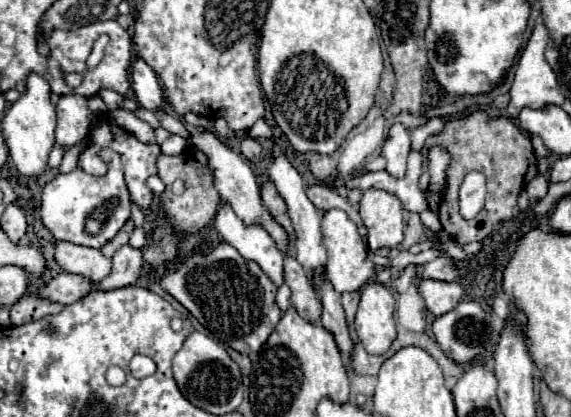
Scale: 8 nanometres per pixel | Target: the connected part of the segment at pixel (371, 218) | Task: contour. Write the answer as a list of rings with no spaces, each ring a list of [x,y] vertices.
[[[368,189],[360,201],[360,217],[368,227],[370,249],[394,249],[402,243],[404,219],[402,203],[396,195],[380,189]]]

